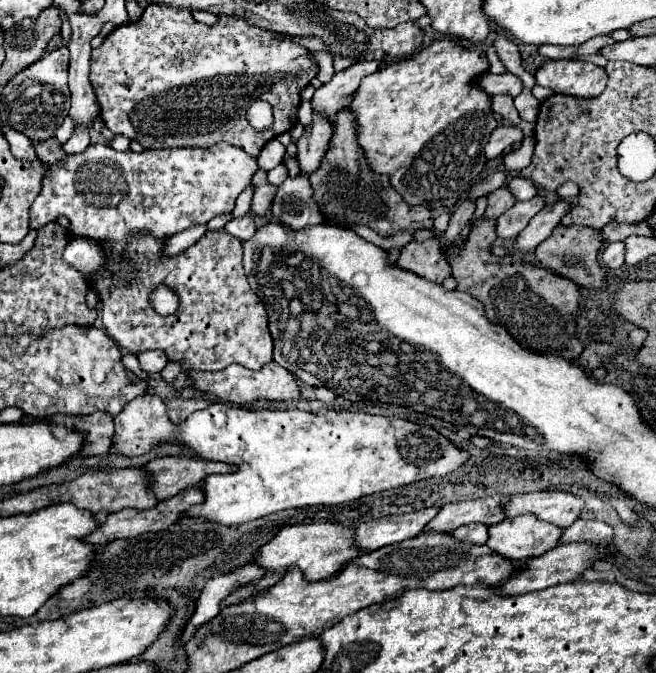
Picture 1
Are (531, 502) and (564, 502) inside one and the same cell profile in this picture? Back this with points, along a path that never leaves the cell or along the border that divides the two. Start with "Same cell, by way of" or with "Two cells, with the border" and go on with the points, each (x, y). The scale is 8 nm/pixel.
Same cell, by way of (547, 502)

